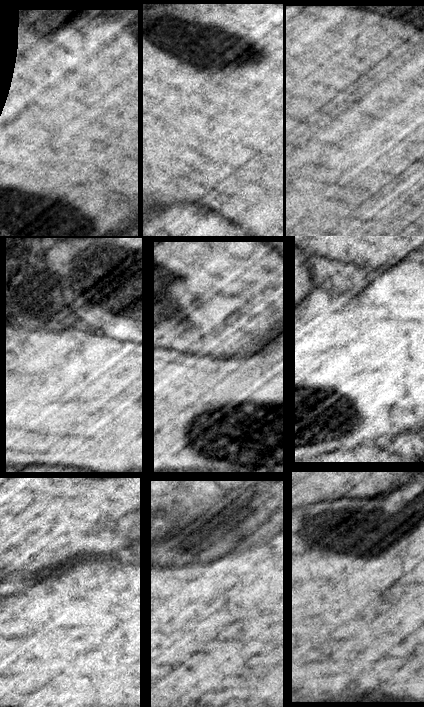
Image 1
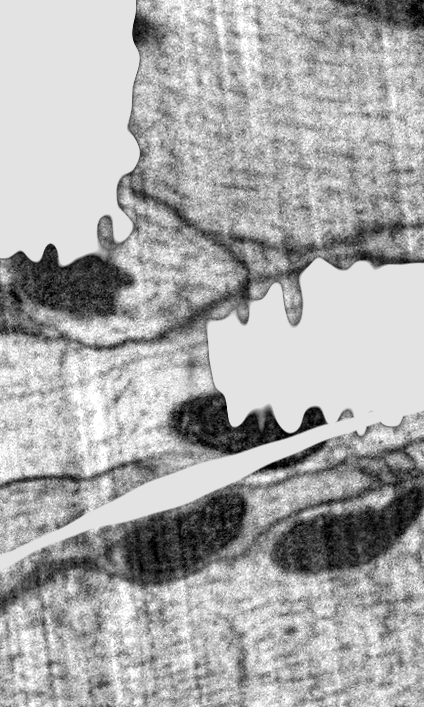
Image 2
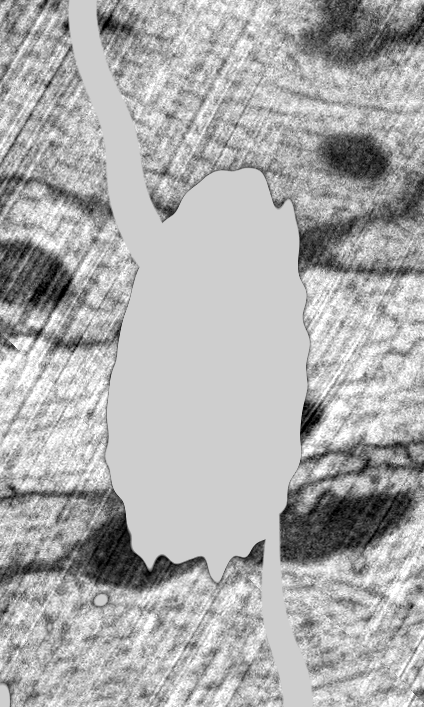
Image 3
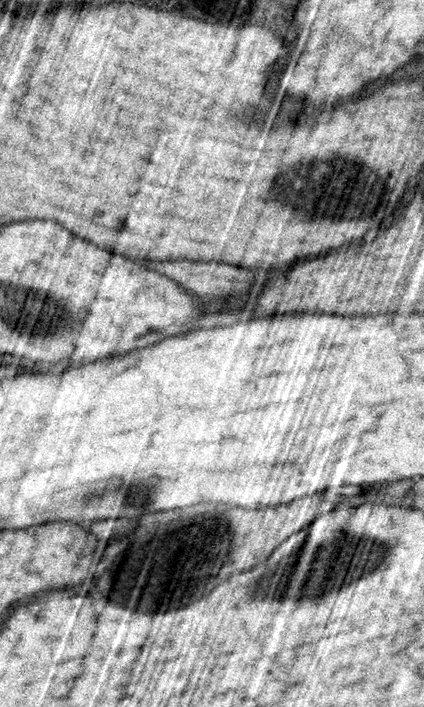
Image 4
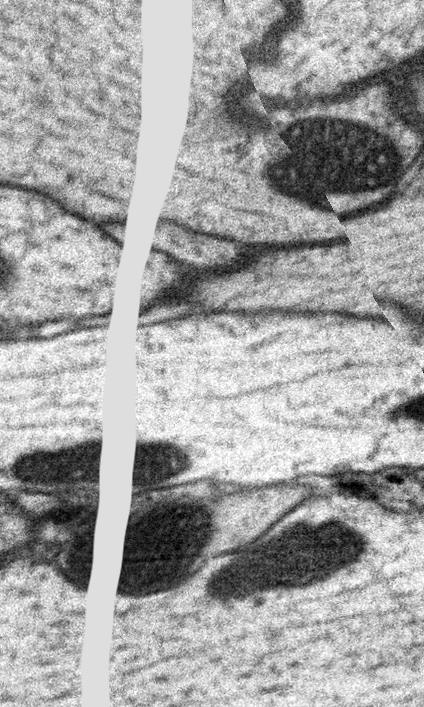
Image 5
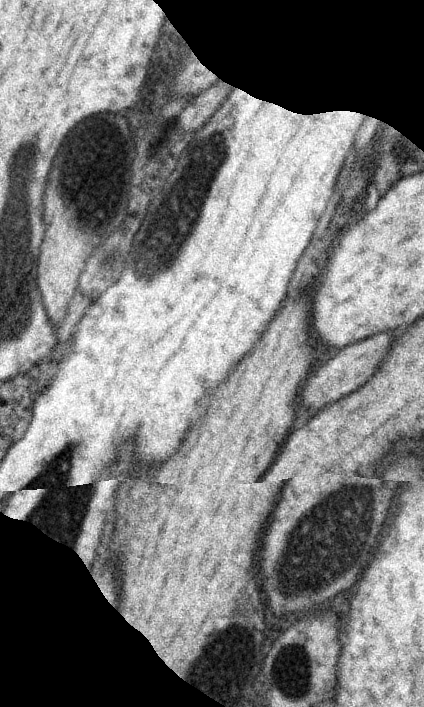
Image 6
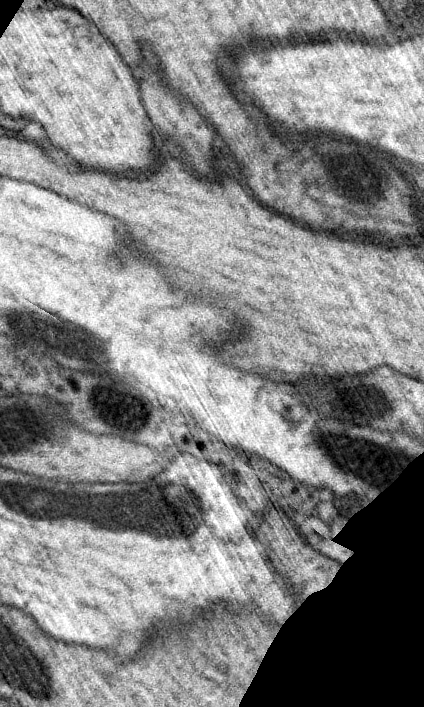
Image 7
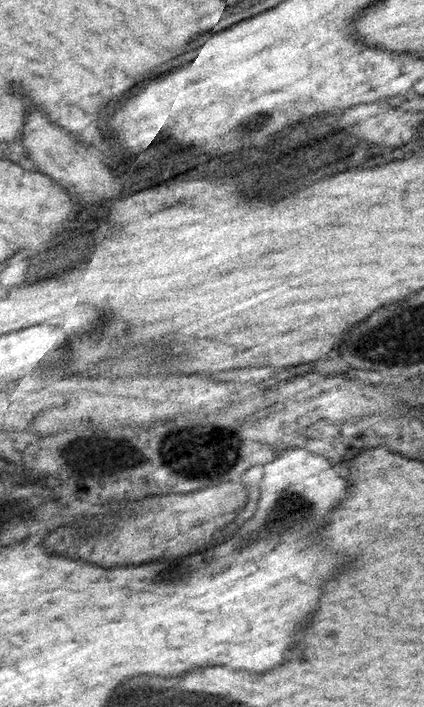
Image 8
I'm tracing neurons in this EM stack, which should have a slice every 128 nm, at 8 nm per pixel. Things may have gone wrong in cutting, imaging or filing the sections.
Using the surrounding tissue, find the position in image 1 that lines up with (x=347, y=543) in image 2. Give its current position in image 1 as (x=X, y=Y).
(x=362, y=536)

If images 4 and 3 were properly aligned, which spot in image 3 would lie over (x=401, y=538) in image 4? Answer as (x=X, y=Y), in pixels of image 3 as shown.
(x=397, y=505)

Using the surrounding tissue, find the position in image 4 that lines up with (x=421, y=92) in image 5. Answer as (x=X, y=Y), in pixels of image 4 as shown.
(x=402, y=119)

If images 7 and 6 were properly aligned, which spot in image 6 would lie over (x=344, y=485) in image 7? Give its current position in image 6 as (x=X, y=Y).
(x=30, y=501)

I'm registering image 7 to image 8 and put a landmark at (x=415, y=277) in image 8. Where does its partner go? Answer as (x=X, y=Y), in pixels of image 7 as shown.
(x=371, y=346)

